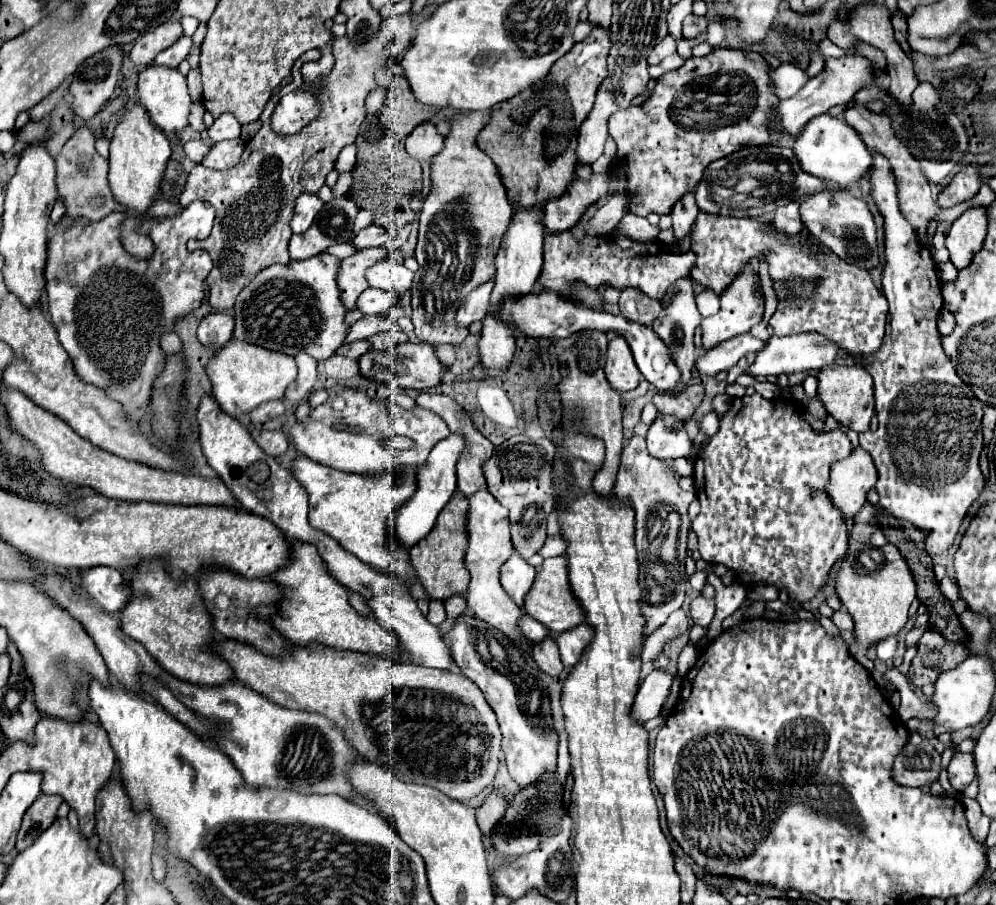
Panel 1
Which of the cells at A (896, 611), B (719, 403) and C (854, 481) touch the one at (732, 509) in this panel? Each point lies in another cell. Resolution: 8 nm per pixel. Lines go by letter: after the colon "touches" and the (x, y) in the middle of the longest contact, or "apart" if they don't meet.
A: touches (846, 554)
B: touches (727, 409)
C: touches (827, 481)

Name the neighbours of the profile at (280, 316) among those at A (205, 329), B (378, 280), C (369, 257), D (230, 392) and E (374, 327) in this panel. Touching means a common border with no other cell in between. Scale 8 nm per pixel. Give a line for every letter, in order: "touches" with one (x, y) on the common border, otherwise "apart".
A: touches (233, 325)
B: apart
C: touches (338, 288)
D: touches (263, 347)
E: touches (346, 334)

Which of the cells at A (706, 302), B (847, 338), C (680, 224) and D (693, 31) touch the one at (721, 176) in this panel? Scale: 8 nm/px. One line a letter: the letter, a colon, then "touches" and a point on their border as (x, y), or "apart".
A: apart
B: touches (721, 215)
C: touches (695, 201)
D: apart

